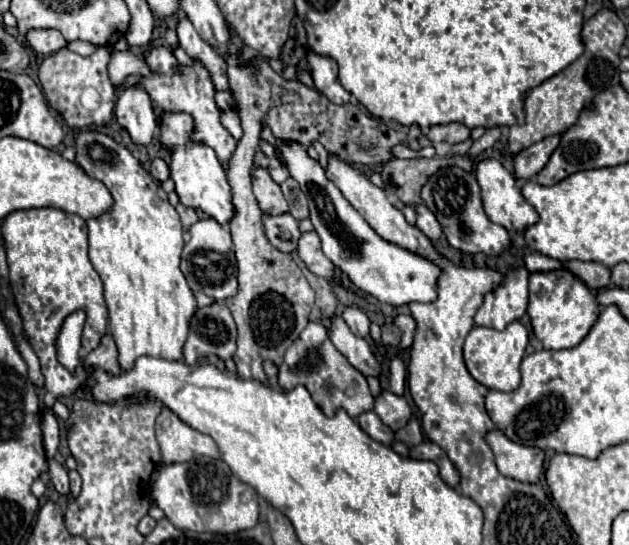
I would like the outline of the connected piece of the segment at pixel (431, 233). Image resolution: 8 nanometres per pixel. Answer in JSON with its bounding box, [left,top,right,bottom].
[415,206,441,240]

